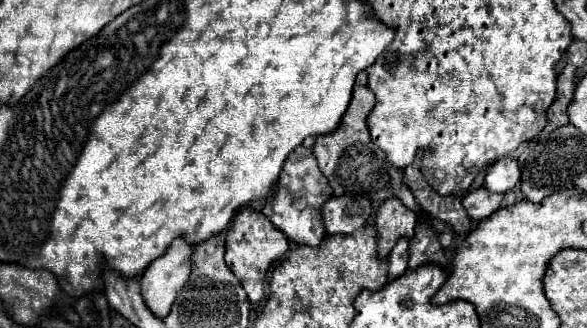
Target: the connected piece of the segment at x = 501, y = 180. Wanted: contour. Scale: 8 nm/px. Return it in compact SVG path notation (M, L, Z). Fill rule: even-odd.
M503 158L493 162L485 174L485 186L491 192L505 192L519 182L519 166L515 160Z

